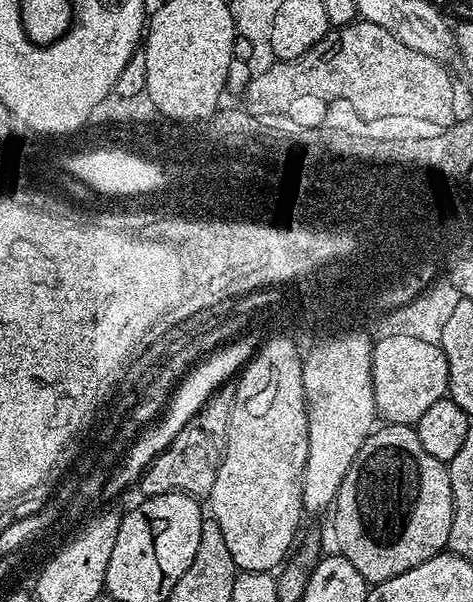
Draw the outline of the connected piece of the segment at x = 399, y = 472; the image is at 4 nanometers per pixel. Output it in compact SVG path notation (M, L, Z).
M385 423L377 427L358 450L346 478L342 478L331 516L332 532L340 547L337 548L339 555L345 556L350 566L354 566L354 570L358 570L369 585L398 578L398 574L406 574L406 570L422 566L422 562L448 548L452 525L452 487L445 461L434 458L434 454L426 454L422 442L418 442L415 427Z

